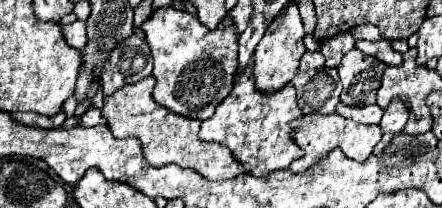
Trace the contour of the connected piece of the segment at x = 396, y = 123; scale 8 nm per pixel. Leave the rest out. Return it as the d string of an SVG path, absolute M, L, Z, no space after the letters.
M393 99L391 105L385 109L383 113L383 119L381 119L381 131L383 131L383 137L381 141L375 145L373 153L379 155L391 141L395 135L399 135L407 123L407 117L409 117L409 111L405 107L405 103L401 99Z

